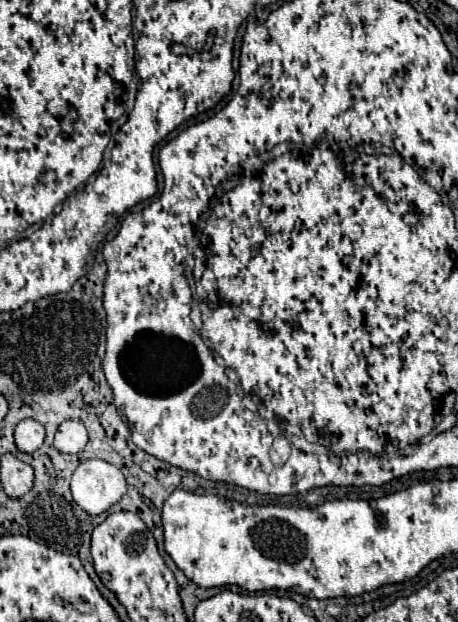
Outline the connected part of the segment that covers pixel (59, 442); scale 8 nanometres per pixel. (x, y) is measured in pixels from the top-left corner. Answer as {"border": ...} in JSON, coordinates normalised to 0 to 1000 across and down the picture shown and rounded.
{"border":[[[144,675],[131,682],[118,717],[144,730],[175,730],[192,711],[192,695],[175,675]]]}

